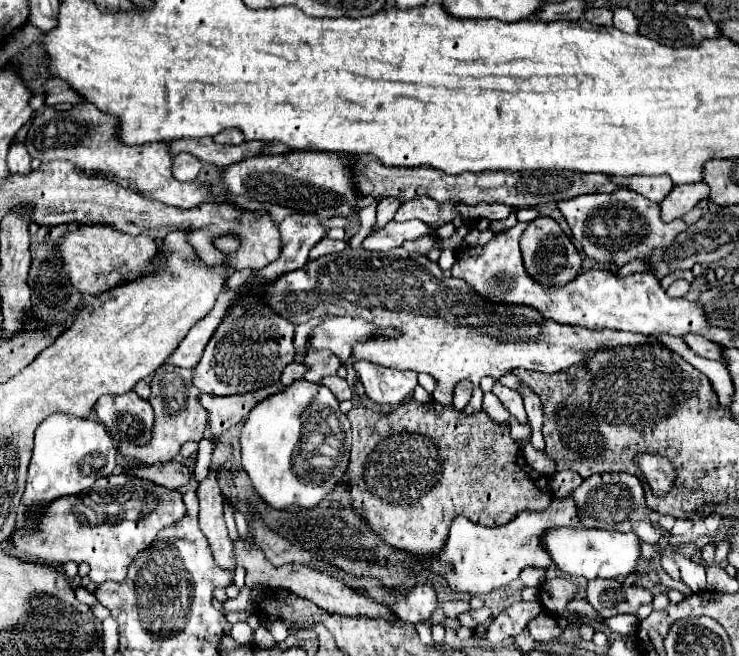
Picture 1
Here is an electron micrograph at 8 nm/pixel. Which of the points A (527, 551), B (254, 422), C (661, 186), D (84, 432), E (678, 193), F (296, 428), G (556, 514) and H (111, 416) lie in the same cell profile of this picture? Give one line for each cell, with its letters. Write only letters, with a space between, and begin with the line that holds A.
A G
B F
C
D
E
H

